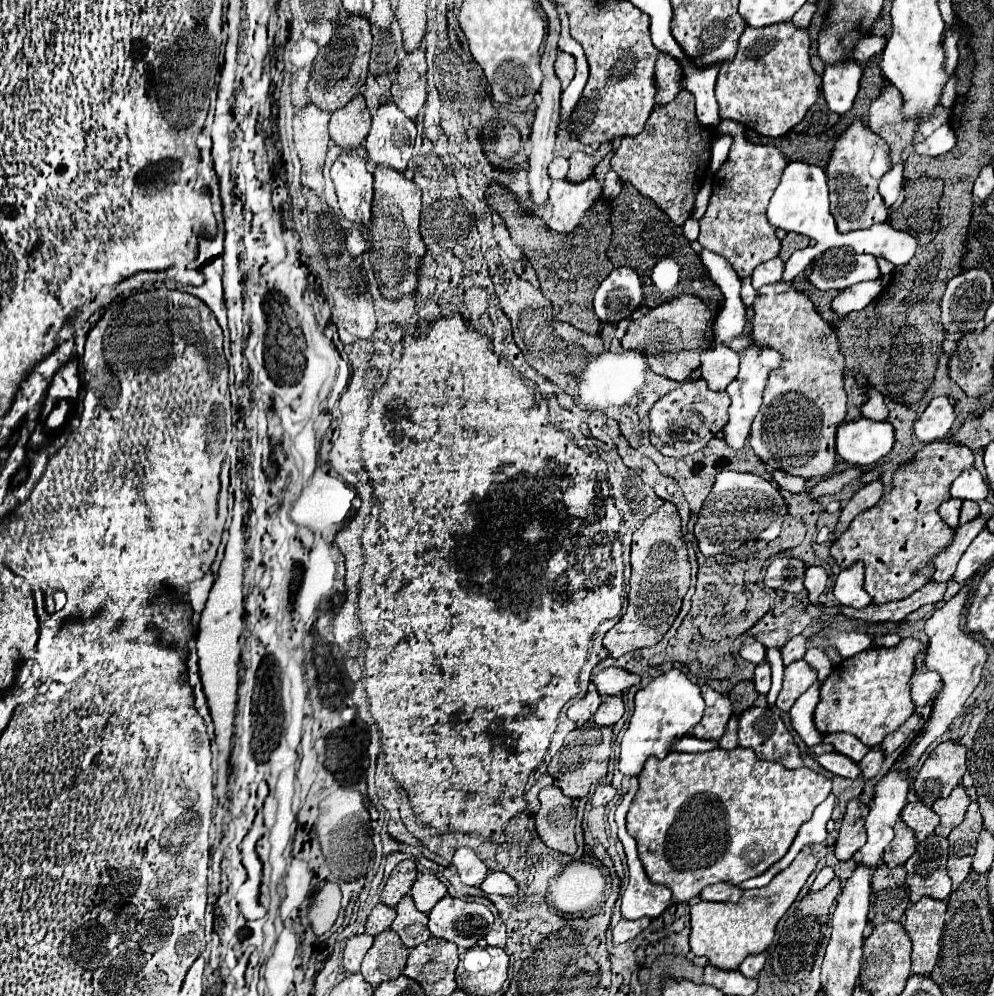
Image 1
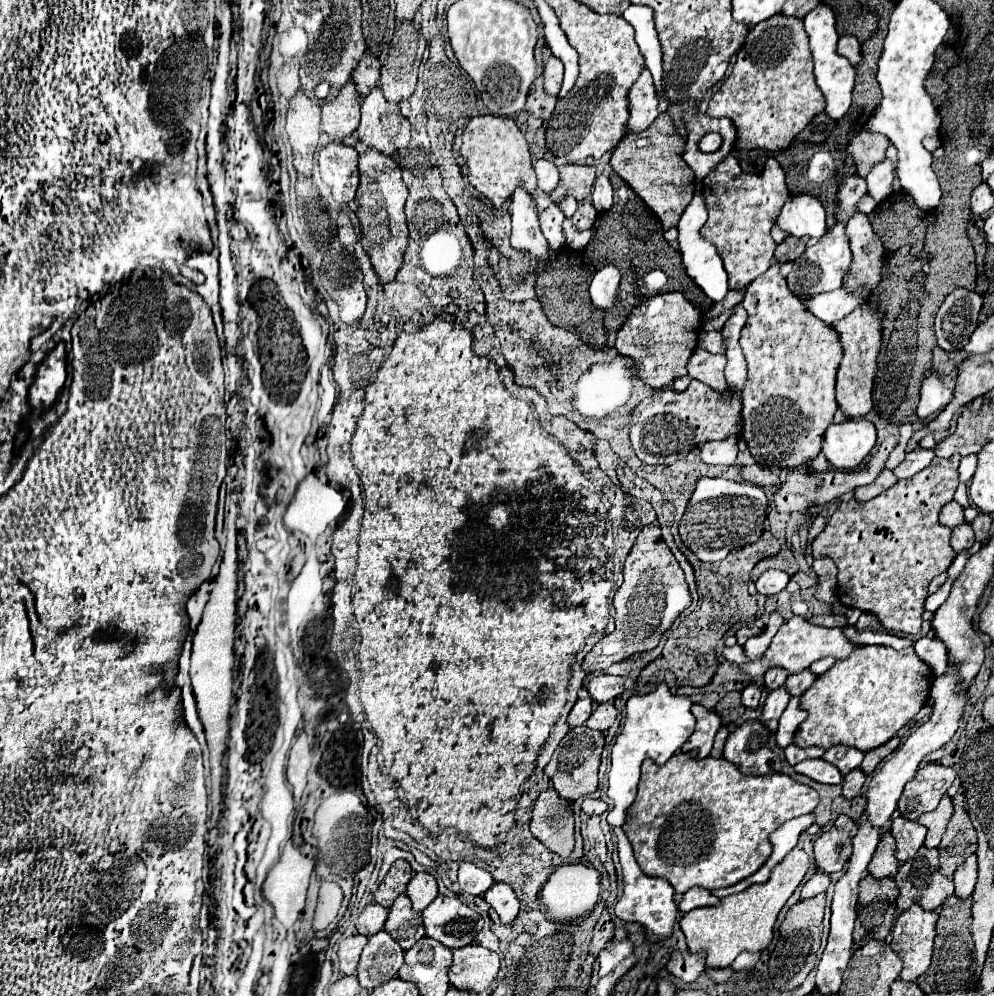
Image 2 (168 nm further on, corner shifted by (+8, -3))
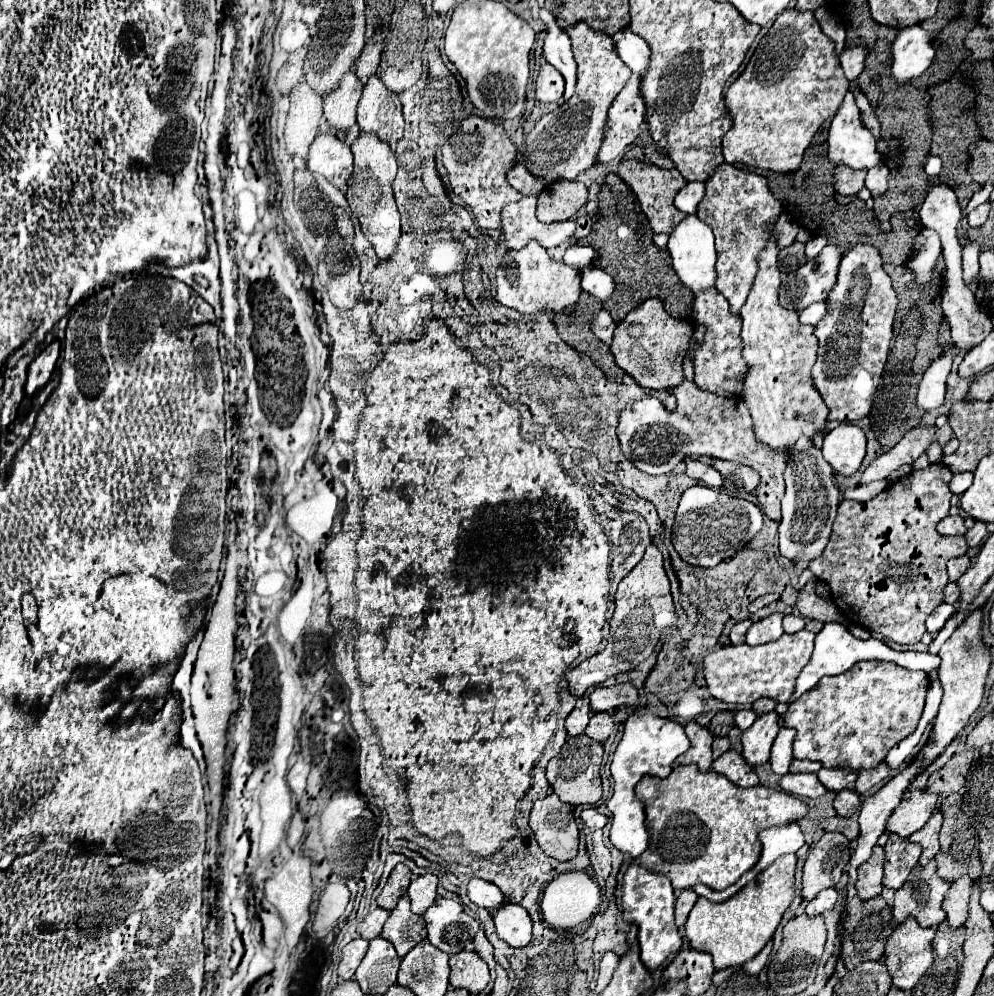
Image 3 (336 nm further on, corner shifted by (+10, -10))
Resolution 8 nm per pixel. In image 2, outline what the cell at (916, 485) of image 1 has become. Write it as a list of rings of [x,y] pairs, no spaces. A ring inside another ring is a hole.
[[[960,455],[948,459],[934,457],[932,463],[918,471],[912,479],[898,481],[882,495],[858,503],[856,499],[842,501],[828,519],[824,531],[812,543],[814,557],[832,557],[838,567],[838,597],[846,607],[858,607],[866,613],[874,613],[890,633],[916,635],[922,625],[922,609],[926,601],[928,583],[944,573],[954,561],[954,549],[950,547],[950,529],[938,523],[938,509],[952,501],[958,487],[958,463]]]

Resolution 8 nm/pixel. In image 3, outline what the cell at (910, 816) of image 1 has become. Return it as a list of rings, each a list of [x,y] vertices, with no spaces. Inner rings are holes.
[[[888,836],[888,842],[884,846],[886,862],[882,886],[892,890],[902,888],[910,870],[918,864],[920,850],[922,850],[920,844],[912,844],[908,840],[902,840],[900,836]]]

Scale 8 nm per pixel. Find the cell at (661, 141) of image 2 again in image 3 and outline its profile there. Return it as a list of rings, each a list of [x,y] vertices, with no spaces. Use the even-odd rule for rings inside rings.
[[[626,160],[626,162],[620,162],[618,176],[636,192],[640,206],[642,206],[642,212],[646,214],[646,218],[656,234],[670,234],[676,228],[676,224],[686,216],[684,212],[678,212],[674,208],[674,196],[686,186],[686,180],[682,178],[682,174],[676,168],[662,170],[662,168],[656,168],[648,162]]]

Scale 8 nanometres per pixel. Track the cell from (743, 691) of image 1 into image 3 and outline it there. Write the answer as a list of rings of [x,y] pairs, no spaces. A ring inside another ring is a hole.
[[[718,712],[708,724],[708,730],[714,736],[726,736],[732,728],[734,728],[734,712]]]

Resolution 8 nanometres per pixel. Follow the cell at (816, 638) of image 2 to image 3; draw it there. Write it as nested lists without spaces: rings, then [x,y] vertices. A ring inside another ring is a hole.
[[[800,630],[796,634],[784,634],[782,638],[760,644],[760,646],[724,646],[710,652],[704,658],[704,678],[710,694],[722,702],[732,704],[752,704],[758,698],[772,698],[776,702],[786,702],[794,692],[794,684],[802,668],[808,664],[814,650],[814,634]]]

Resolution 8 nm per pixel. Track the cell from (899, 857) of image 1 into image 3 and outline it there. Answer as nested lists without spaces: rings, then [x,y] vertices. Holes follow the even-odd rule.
[[[874,846],[870,860],[866,860],[858,868],[856,892],[862,900],[870,900],[874,896],[880,896],[880,892],[882,892],[882,866],[884,866],[884,848]]]

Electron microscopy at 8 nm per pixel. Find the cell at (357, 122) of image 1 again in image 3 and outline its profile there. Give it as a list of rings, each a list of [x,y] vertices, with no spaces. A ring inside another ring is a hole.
[[[350,70],[342,76],[336,90],[324,96],[324,116],[332,128],[338,132],[348,130],[356,124],[356,104],[362,96],[362,82],[356,72]]]

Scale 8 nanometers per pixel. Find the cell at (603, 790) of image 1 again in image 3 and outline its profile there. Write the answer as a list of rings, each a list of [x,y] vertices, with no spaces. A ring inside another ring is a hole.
[[[586,808],[586,810],[582,810],[582,822],[590,830],[602,830],[606,826],[608,818],[604,814],[600,814],[596,808]]]

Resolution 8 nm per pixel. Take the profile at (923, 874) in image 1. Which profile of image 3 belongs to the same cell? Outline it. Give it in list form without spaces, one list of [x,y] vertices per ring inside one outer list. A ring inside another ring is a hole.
[[[930,860],[926,866],[914,866],[906,884],[894,898],[892,914],[896,922],[904,922],[908,916],[914,916],[922,928],[938,926],[946,920],[942,900],[948,888],[950,882],[936,874],[934,860]]]

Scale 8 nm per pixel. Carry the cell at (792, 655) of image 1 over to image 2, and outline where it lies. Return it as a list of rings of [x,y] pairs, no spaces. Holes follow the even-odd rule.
[[[770,667],[770,669],[768,669],[768,673],[764,675],[764,685],[772,691],[772,689],[776,689],[776,687],[784,685],[786,677],[788,677],[786,669],[782,669],[782,667],[774,667],[774,669],[772,669],[772,667]]]

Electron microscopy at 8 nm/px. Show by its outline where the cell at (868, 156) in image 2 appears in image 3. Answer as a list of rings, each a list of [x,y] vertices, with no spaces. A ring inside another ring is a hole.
[[[836,166],[834,170],[834,190],[842,196],[854,196],[864,186],[866,170],[850,170],[846,166]]]

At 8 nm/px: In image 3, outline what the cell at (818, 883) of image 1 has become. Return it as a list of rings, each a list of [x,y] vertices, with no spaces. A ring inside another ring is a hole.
[[[836,888],[822,890],[814,900],[810,900],[806,904],[806,914],[810,918],[814,918],[814,916],[820,916],[824,912],[830,912],[836,906],[836,900],[838,900],[838,890]]]

